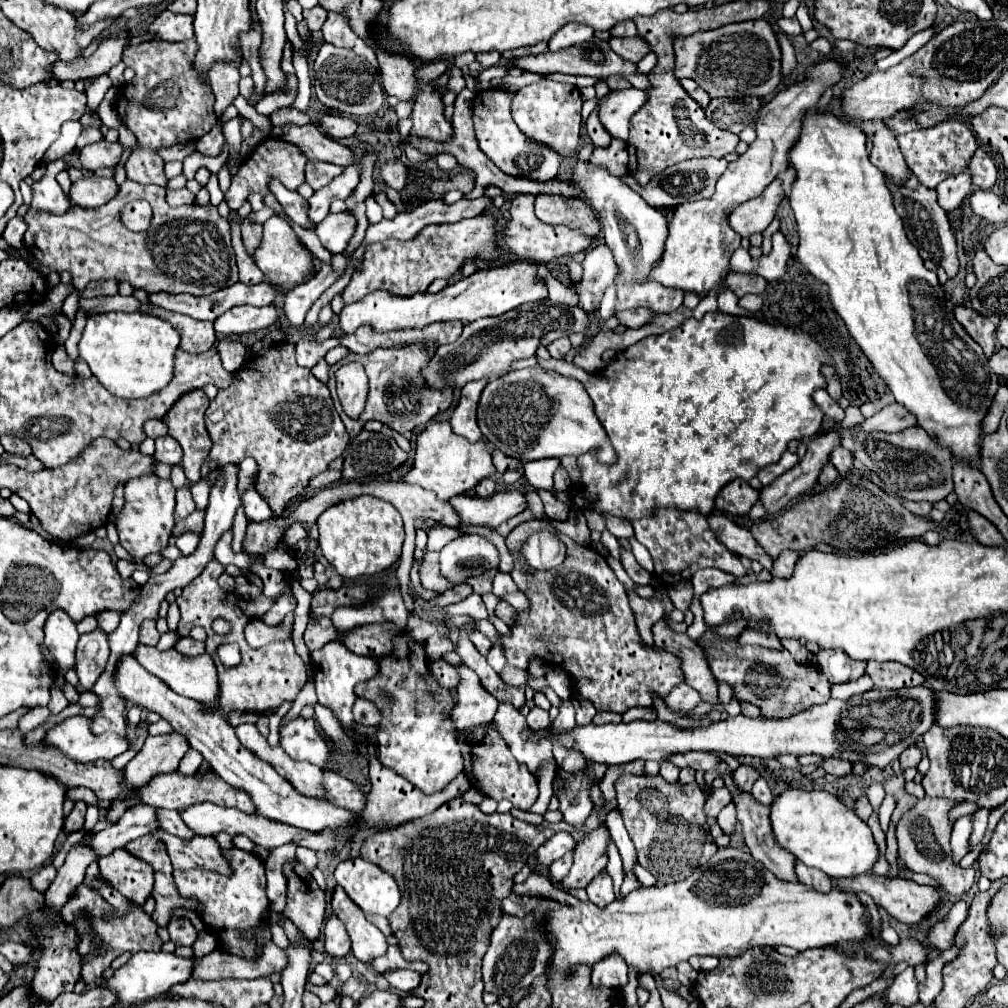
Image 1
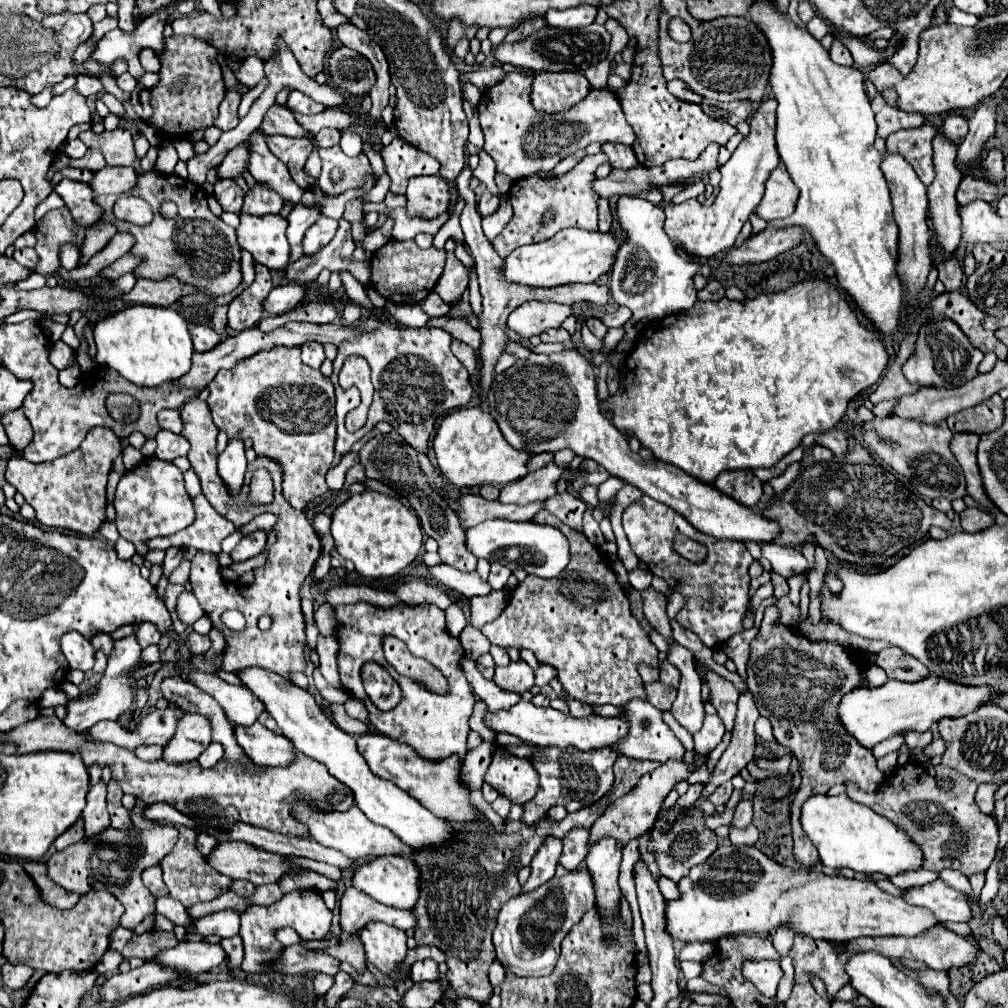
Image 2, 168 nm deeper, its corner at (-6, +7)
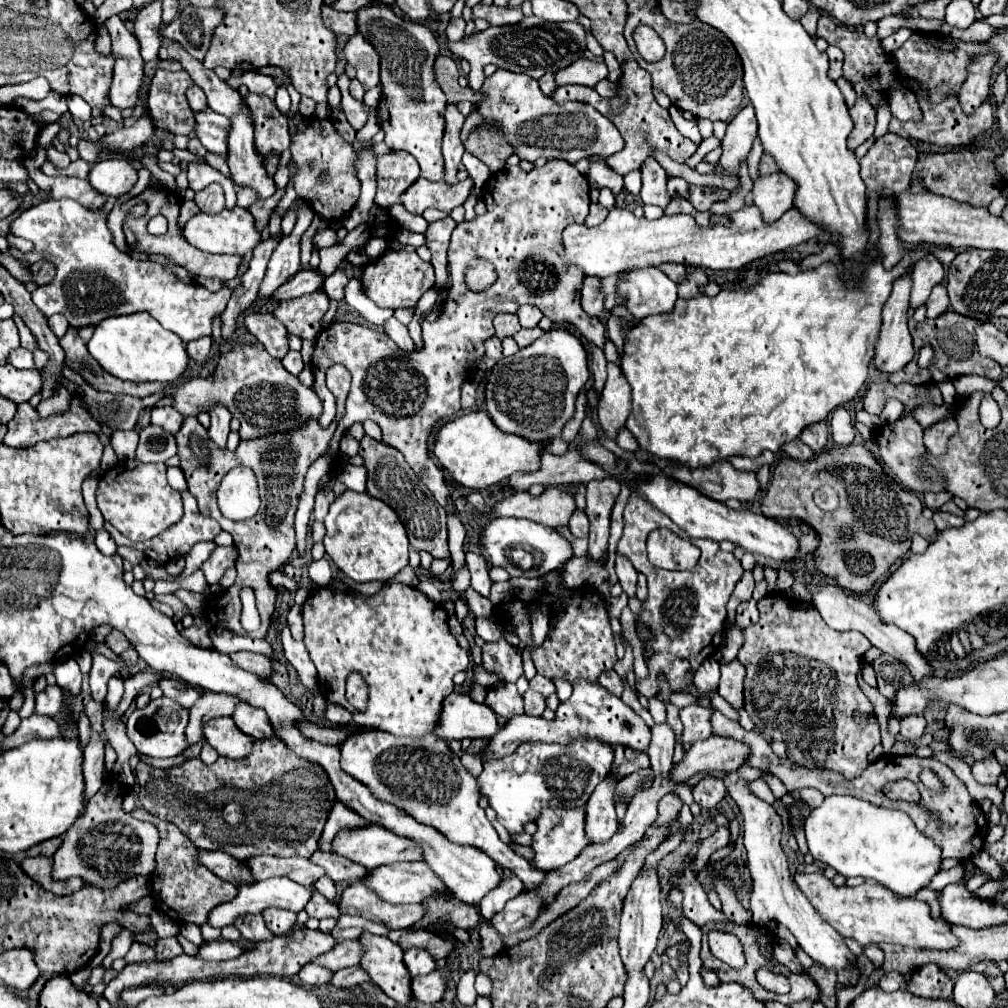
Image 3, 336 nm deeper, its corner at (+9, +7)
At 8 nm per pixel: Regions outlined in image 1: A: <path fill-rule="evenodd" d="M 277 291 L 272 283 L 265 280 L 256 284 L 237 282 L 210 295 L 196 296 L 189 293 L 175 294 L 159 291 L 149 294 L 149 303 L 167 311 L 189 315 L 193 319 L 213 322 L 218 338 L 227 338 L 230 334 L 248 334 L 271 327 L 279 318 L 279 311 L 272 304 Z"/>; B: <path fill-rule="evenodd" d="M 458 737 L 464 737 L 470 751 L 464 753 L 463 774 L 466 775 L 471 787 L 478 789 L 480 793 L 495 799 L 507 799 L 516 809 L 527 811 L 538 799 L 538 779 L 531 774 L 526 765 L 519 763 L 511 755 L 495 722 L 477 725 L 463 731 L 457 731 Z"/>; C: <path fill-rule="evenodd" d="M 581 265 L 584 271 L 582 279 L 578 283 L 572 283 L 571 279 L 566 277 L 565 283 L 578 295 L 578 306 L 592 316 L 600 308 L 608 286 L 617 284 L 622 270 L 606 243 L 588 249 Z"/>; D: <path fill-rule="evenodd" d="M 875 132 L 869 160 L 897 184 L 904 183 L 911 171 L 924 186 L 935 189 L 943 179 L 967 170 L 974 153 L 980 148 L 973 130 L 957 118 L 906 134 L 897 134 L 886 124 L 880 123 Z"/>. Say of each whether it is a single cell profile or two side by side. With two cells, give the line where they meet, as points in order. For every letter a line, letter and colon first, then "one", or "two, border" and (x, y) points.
A: two, border (271, 304), (264, 306), (253, 306), (250, 304), (232, 306), (212, 321)
B: one
C: one
D: two, border (897, 134), (897, 143), (901, 155), (910, 170)

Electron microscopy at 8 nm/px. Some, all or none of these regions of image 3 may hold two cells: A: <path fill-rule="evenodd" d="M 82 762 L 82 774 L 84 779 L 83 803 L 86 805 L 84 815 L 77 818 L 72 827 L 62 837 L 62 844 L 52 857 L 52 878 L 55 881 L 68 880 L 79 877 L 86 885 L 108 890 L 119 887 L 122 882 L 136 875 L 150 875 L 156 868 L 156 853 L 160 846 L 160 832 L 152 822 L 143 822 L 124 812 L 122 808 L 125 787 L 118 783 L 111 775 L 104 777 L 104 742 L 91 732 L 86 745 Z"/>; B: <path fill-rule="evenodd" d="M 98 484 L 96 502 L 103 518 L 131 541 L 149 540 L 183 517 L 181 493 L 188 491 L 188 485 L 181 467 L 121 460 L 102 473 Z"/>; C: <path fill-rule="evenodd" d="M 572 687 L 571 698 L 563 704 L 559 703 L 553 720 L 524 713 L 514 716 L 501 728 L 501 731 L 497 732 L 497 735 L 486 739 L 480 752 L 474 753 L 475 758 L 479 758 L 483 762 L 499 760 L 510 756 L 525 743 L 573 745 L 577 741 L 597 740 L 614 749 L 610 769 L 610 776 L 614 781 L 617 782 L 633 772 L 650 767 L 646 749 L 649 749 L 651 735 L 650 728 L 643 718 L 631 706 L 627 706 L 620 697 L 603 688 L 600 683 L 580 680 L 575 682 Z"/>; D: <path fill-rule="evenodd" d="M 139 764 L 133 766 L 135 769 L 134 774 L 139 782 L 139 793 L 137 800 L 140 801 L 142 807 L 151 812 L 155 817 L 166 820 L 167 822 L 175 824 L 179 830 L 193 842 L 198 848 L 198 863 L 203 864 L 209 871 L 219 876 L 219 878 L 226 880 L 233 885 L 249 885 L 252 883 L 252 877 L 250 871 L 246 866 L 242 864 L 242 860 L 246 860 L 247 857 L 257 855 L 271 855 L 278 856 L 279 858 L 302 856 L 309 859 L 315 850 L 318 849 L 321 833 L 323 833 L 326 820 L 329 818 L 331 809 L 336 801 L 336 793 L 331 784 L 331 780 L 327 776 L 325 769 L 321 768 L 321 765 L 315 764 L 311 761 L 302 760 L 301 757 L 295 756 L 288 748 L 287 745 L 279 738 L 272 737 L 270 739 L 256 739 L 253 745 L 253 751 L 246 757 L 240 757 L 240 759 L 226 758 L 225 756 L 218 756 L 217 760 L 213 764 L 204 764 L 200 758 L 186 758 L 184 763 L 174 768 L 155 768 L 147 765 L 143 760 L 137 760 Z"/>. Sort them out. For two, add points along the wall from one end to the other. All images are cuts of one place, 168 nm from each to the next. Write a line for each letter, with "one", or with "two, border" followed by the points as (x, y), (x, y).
A: two, border (105, 778), (96, 792), (86, 805)
B: two, border (167, 467), (165, 472), (166, 480), (180, 493)
C: two, border (613, 748), (617, 745), (623, 745), (645, 752)
D: two, border (198, 849), (226, 851), (241, 861)

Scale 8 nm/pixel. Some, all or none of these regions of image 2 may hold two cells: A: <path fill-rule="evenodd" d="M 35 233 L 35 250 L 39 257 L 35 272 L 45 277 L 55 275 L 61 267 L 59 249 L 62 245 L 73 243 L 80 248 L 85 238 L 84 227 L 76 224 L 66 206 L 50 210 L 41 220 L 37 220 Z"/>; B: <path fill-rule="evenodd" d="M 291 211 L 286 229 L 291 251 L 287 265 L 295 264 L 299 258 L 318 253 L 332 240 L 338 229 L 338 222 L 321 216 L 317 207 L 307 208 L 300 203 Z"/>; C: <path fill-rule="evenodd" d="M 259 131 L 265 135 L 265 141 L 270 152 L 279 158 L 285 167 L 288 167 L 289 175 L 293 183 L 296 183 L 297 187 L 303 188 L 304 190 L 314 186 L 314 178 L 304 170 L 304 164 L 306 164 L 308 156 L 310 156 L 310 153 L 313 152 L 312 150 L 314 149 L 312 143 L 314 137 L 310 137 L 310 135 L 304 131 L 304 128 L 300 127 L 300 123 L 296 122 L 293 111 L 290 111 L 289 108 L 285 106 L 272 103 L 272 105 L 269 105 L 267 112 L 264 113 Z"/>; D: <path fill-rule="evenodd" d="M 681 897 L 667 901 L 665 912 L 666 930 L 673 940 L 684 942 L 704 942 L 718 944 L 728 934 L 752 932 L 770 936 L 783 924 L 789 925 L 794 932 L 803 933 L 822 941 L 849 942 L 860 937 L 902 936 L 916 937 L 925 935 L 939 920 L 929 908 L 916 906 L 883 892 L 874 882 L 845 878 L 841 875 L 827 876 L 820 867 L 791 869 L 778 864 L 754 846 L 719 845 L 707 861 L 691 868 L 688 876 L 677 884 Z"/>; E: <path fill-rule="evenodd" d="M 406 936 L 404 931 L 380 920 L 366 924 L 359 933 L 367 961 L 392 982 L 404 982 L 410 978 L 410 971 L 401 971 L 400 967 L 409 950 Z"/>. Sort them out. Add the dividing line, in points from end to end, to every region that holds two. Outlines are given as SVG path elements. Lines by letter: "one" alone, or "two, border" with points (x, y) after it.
A: one
B: two, border (320, 215), (305, 231), (300, 241), (300, 252), (303, 256)
C: two, border (265, 136), (270, 134), (288, 135), (290, 137), (306, 137), (312, 141)
D: one
E: one

